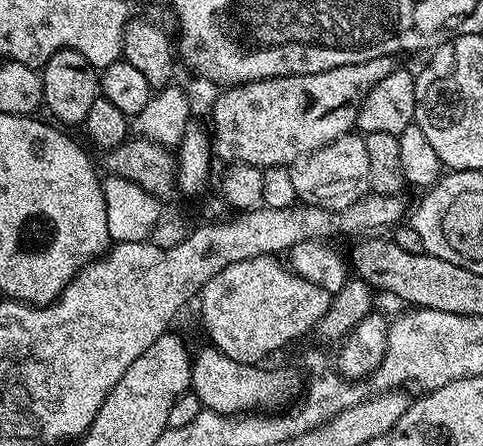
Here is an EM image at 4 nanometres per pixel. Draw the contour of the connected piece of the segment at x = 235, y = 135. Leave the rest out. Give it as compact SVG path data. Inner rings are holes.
M390 55L374 57L370 61L358 61L354 65L338 65L322 73L279 75L273 79L254 79L250 83L237 83L224 91L212 103L212 127L210 142L217 160L231 163L250 163L258 168L288 167L313 155L318 149L330 145L338 137L349 134L356 127L356 118L362 101L382 81L397 70L397 60Z

